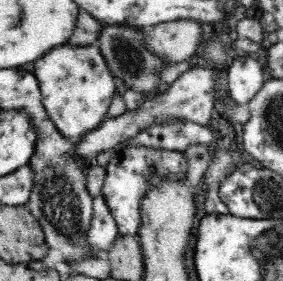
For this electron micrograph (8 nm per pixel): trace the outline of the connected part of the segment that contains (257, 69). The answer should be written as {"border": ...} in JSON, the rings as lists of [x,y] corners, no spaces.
{"border":[[[242,55],[227,68],[228,90],[232,100],[244,104],[252,100],[265,83],[265,65],[254,55]]]}

